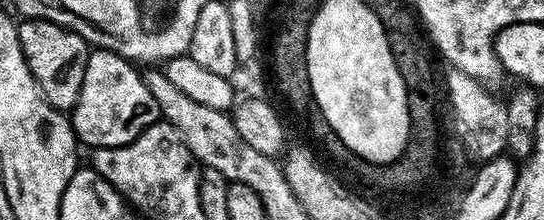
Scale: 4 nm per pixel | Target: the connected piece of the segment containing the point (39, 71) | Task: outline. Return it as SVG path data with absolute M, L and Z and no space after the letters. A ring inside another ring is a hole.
M24 18L17 25L16 31L26 64L45 100L58 111L72 111L82 92L82 76L86 76L86 60L90 53L87 40L56 22L41 18Z

